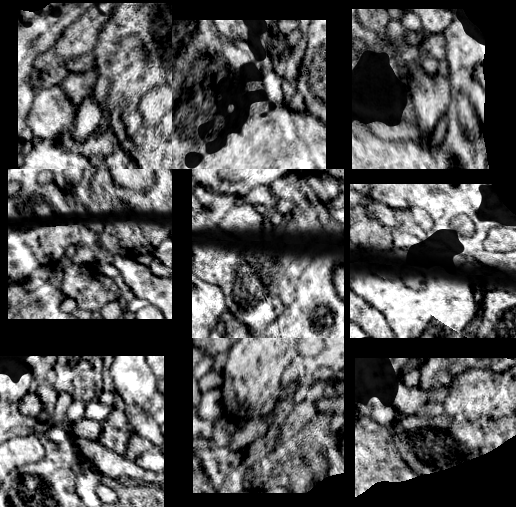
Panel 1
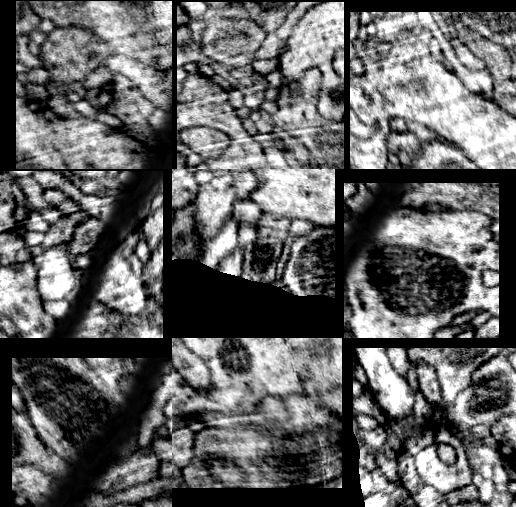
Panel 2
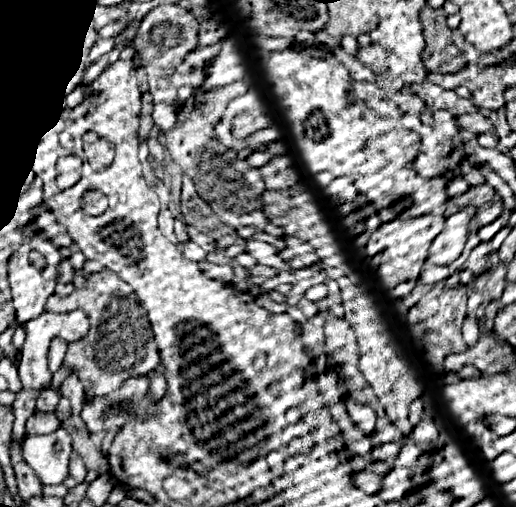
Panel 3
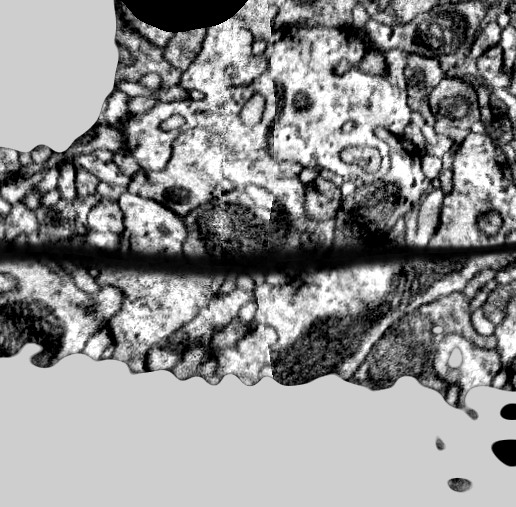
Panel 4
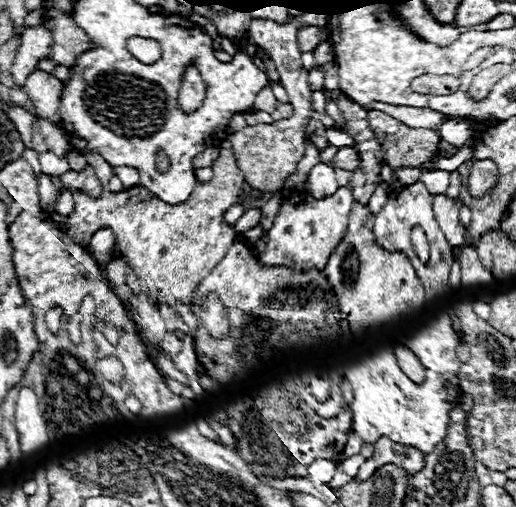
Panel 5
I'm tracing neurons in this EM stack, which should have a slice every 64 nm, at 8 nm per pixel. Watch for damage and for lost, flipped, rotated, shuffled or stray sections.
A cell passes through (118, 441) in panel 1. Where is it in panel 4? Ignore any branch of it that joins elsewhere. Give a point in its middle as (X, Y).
(87, 183)

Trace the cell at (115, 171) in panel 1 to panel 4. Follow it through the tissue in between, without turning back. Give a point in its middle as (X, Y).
(160, 362)

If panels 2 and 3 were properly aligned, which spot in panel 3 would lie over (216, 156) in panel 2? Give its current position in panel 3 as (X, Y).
(104, 170)

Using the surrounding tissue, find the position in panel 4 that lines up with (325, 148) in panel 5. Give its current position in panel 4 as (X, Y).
(71, 211)

